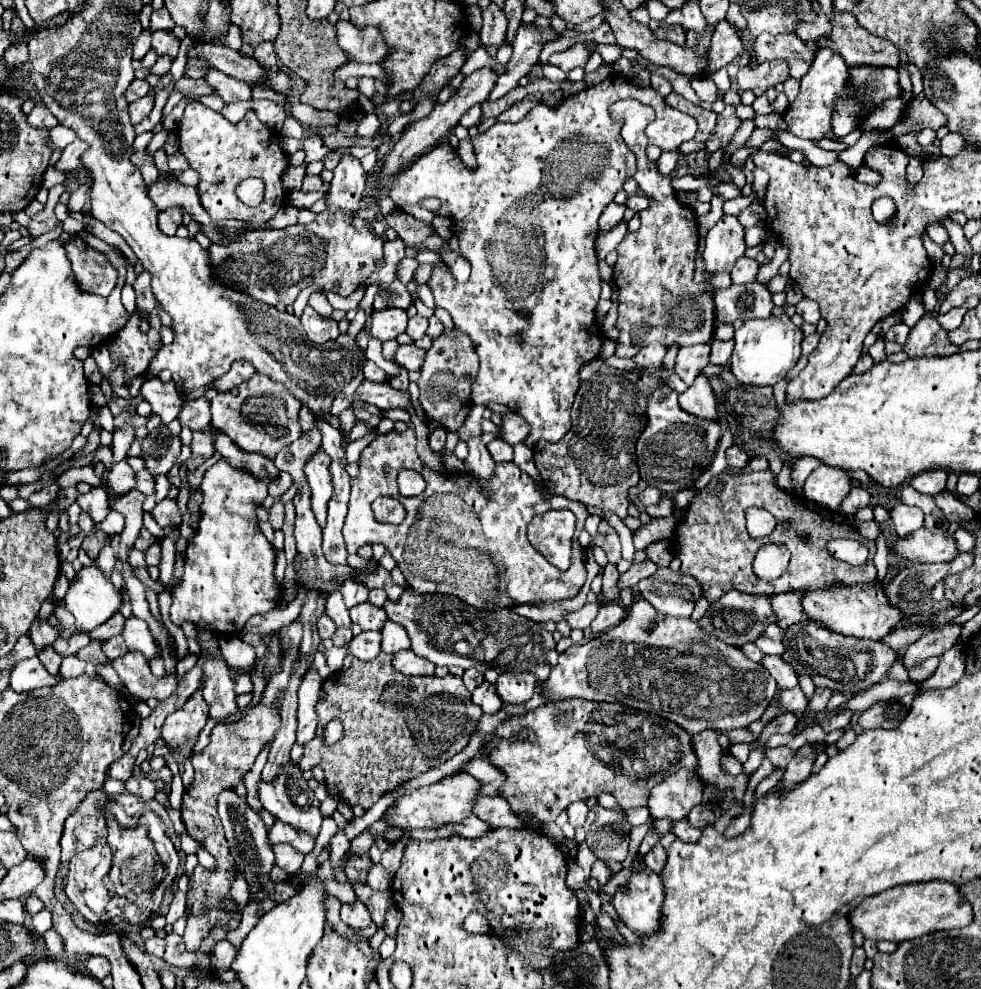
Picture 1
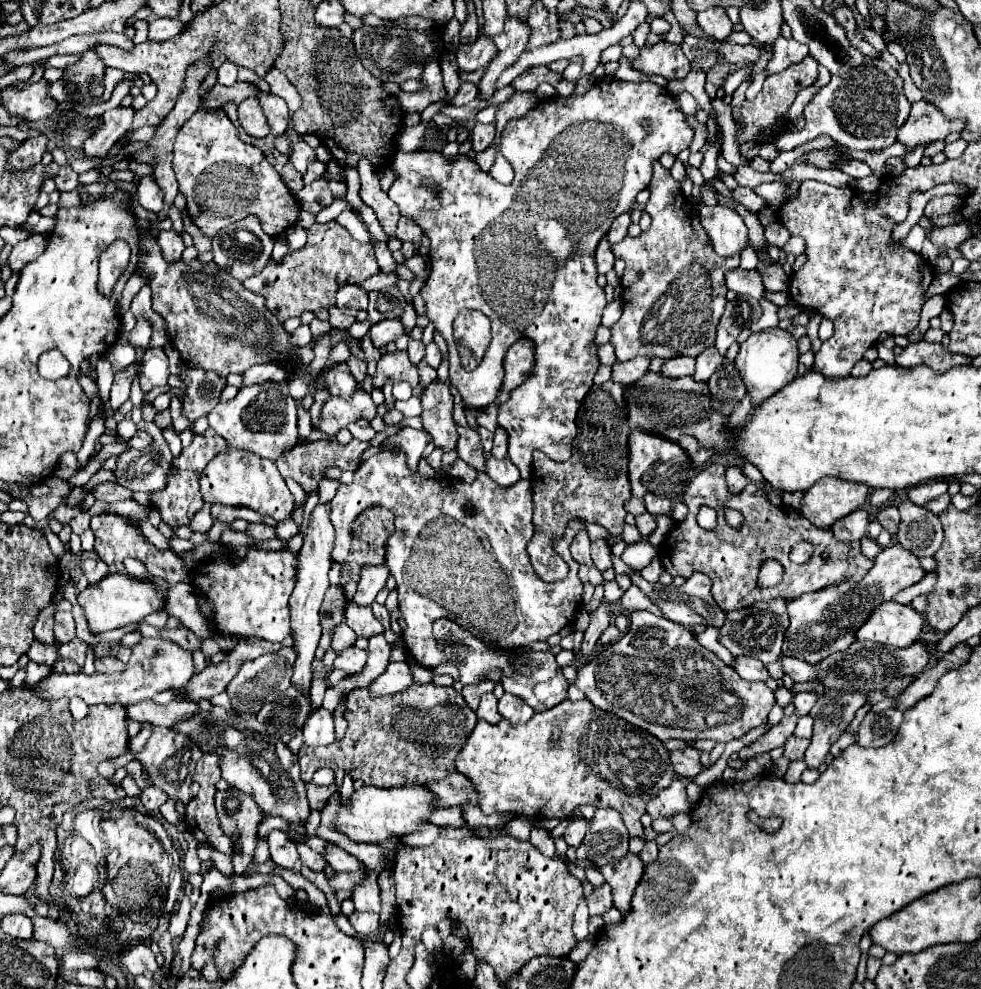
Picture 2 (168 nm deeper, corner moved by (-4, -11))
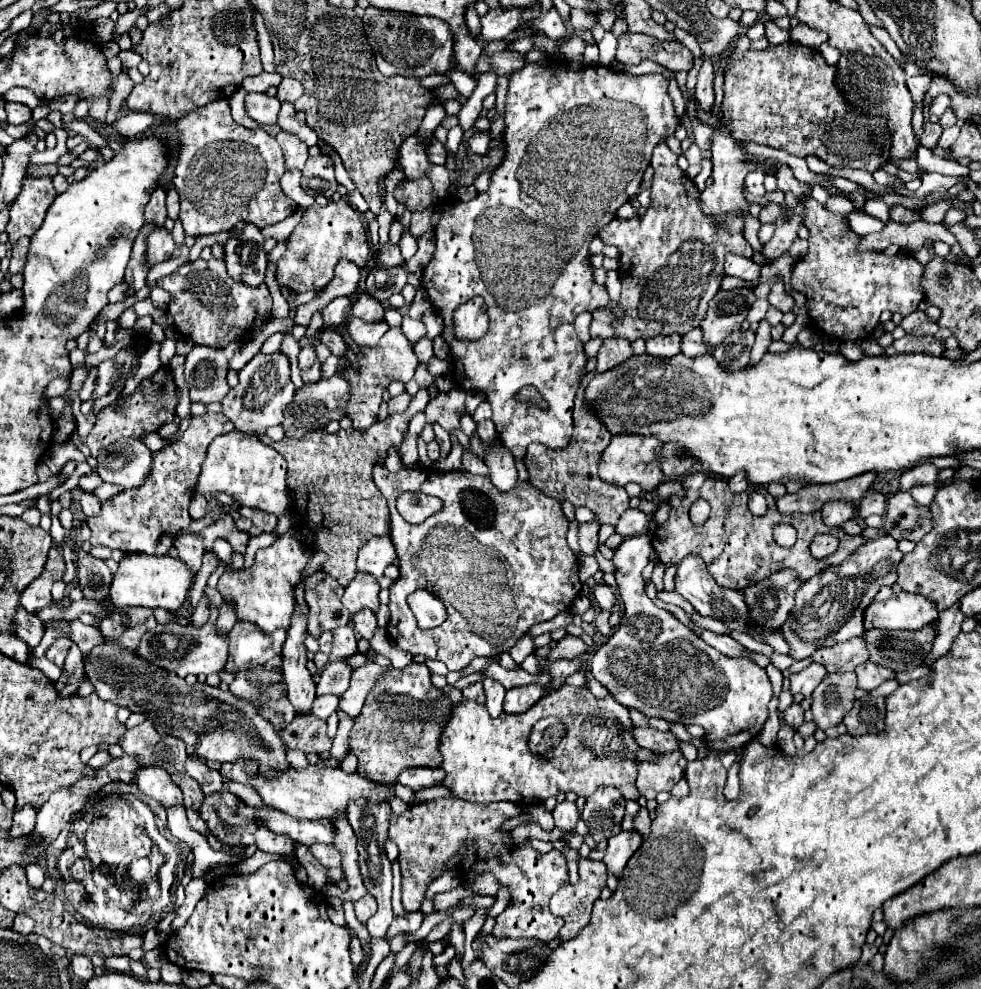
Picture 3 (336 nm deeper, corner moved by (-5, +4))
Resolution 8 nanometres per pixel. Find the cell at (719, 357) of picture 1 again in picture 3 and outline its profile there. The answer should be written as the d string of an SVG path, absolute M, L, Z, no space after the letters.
M695 328L693 332L687 332L683 338L681 338L681 352L685 356L701 356L705 352L709 352L707 346L701 344L701 332Z

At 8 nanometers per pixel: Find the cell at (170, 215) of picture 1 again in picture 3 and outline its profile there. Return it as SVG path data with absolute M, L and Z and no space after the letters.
M155 228L145 242L147 242L147 254L145 254L147 268L153 268L155 264L171 258L175 250L175 242L165 228Z

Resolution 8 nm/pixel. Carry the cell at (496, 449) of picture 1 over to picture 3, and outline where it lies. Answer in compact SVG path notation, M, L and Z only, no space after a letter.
M497 446L497 448L491 448L485 456L485 464L487 468L491 470L489 478L491 482L507 492L511 490L515 484L517 484L517 468L515 468L515 458L511 452L507 452L505 446Z

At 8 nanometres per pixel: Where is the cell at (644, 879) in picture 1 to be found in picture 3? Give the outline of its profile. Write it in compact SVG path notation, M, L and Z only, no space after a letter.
M635 830L619 832L617 836L609 838L607 854L603 858L607 870L613 872L615 876L619 876L619 872L623 872L627 860L635 854L635 850L639 848L641 842L643 842L643 836L639 832L635 832Z

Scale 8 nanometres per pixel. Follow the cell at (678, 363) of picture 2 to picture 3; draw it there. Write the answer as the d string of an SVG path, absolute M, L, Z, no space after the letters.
M653 336L645 342L645 352L657 358L671 358L681 352L681 336Z

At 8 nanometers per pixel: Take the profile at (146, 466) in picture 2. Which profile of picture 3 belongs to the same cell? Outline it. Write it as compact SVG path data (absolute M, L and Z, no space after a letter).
M123 438L97 454L97 476L123 490L139 486L151 470L151 450L141 440Z

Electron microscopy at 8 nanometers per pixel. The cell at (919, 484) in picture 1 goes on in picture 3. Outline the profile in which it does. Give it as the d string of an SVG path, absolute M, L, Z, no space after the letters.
M921 460L915 468L903 472L903 476L899 478L899 484L901 484L901 490L909 490L911 486L917 486L917 484L931 484L935 482L935 478L937 478L937 468L931 462Z

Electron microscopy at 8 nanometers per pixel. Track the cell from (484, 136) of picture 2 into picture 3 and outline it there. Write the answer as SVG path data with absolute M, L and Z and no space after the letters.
M475 132L475 134L469 138L469 146L471 146L473 152L483 154L483 152L487 152L487 148L489 148L489 136L487 136L485 132Z

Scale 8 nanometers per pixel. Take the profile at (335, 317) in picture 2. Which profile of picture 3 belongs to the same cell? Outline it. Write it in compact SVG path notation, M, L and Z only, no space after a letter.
M347 296L335 298L327 308L323 308L321 316L325 320L325 326L339 326L343 320L343 312L347 312L347 308L351 308L351 300Z

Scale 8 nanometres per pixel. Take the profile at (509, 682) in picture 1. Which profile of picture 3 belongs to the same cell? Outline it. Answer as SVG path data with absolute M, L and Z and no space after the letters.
M523 686L523 688L513 688L505 696L505 712L507 714L523 714L531 706L535 706L547 692L541 686Z

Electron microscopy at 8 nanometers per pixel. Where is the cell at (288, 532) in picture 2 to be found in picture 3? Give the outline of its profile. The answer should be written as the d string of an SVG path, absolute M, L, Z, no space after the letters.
M241 506L241 508L239 508L239 514L241 514L243 518L249 518L261 532L273 532L275 526L277 526L277 516L275 516L275 514L269 514L269 512L257 510L257 508Z

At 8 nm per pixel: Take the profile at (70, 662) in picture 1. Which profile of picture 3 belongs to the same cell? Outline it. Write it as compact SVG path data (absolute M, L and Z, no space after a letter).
M61 636L61 638L57 638L57 640L47 648L45 658L51 660L51 662L55 662L55 664L61 668L63 662L65 662L65 656L67 656L67 652L69 652L69 648L71 648L71 640L69 640L67 636Z

